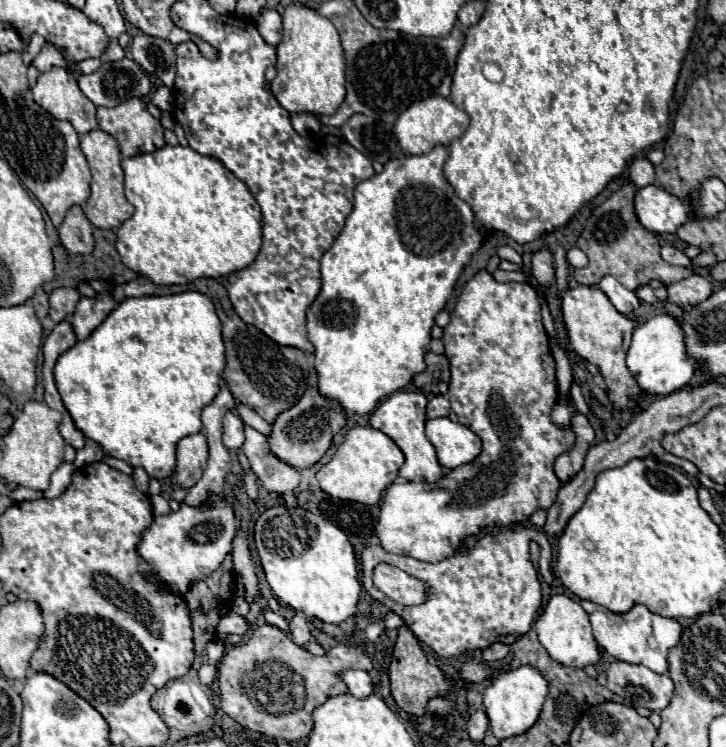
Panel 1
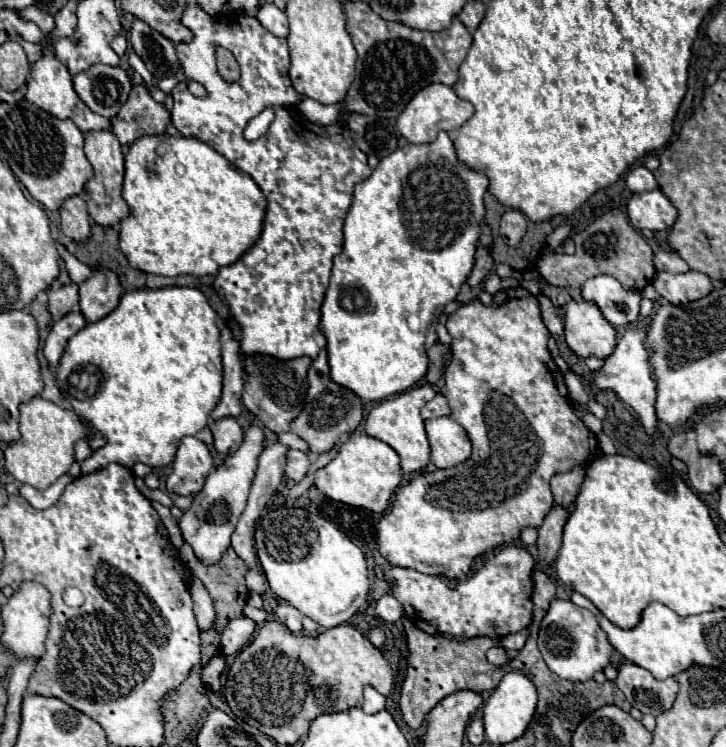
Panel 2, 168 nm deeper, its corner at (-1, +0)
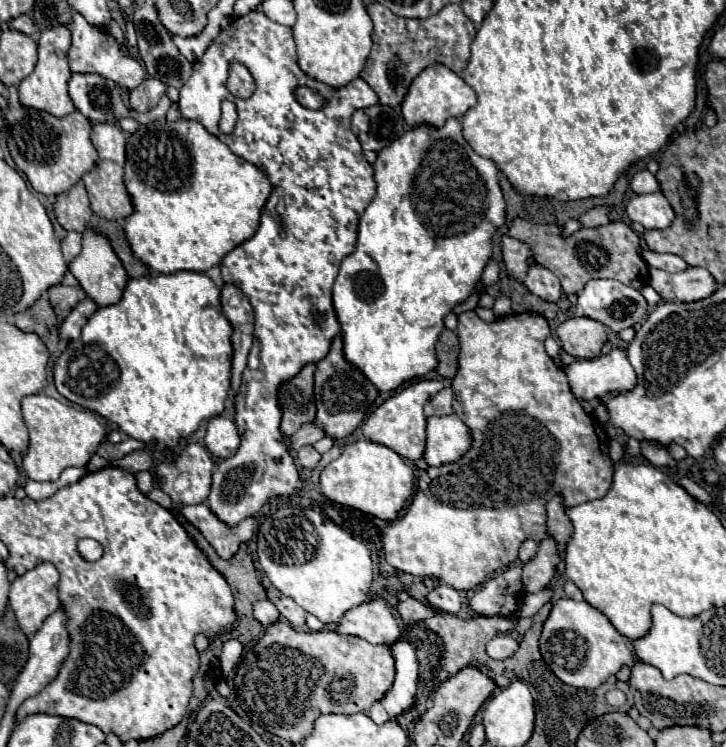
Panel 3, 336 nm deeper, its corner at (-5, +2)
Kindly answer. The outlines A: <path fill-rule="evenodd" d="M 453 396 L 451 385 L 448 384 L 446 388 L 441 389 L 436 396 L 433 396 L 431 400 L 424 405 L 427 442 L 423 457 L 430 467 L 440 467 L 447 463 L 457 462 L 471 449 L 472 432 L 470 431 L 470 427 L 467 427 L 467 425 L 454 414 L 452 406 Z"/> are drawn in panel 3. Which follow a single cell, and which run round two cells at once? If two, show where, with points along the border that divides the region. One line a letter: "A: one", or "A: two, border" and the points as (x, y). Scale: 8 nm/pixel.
A: two, border (453, 414), (431, 415), (426, 418)

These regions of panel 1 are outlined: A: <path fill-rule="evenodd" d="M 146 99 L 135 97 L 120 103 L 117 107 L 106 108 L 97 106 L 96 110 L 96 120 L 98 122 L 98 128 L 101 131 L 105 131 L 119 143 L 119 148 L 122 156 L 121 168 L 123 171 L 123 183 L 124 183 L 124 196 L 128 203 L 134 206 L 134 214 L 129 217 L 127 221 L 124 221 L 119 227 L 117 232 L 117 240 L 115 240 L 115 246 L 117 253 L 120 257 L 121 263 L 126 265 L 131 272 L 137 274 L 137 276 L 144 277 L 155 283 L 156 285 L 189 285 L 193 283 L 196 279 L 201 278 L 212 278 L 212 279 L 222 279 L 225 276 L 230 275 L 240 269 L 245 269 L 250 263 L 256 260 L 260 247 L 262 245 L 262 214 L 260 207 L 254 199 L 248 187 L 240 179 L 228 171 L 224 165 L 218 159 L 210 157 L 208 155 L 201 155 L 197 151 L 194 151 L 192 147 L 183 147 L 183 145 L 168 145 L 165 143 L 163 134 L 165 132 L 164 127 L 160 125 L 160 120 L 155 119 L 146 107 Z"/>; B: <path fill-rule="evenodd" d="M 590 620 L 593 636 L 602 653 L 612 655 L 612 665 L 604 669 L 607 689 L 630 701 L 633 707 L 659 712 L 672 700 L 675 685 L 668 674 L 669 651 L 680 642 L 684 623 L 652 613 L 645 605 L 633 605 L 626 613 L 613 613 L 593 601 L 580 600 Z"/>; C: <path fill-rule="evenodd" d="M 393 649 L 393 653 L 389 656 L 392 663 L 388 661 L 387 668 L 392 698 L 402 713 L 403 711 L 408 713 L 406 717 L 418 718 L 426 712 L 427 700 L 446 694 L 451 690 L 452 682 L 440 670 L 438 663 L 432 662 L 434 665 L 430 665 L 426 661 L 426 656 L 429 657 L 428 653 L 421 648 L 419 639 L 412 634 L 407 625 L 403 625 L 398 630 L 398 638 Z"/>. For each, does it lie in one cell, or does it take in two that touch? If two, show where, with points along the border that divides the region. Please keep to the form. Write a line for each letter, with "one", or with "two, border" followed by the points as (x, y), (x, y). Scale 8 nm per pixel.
A: two, border (166, 144), (151, 152), (123, 158)
B: two, border (612, 659), (643, 664), (655, 672), (667, 673)
C: one

